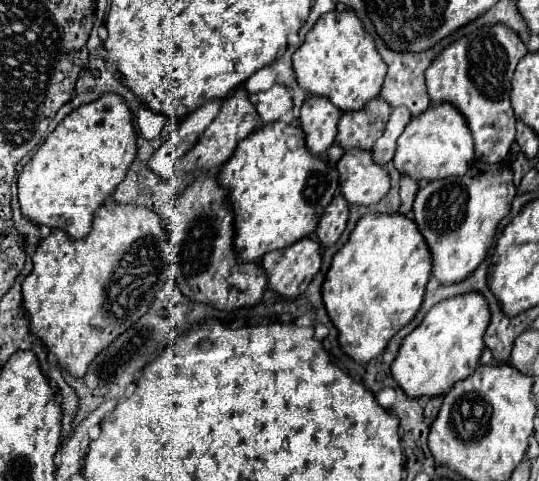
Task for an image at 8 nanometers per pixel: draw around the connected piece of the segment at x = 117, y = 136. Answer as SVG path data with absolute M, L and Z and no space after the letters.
M105 93L69 113L25 163L17 179L23 217L39 227L61 229L71 239L83 239L89 233L93 213L125 179L137 155L137 133L131 117L125 101L115 93Z

